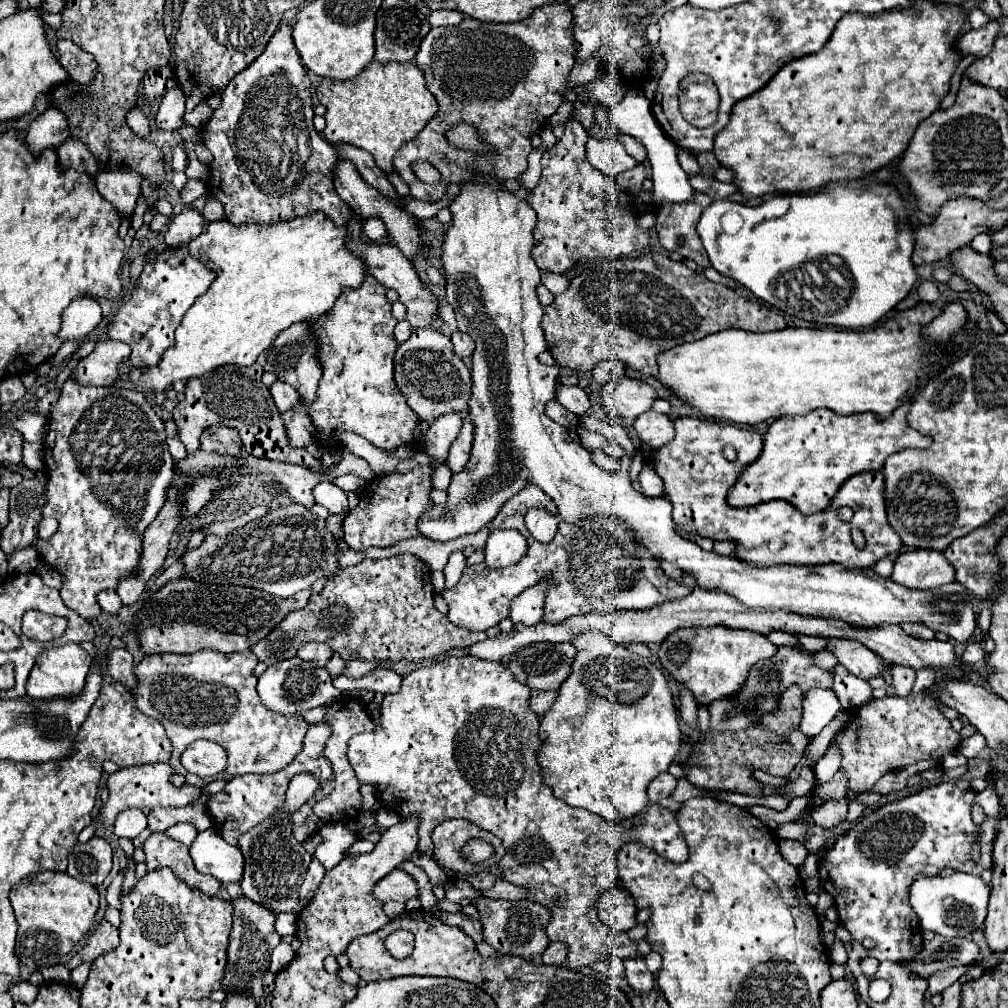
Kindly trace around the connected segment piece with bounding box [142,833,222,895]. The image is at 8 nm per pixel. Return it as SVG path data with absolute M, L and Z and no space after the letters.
M152 833L142 849L146 853L148 871L168 867L178 879L182 879L192 889L204 891L206 895L216 895L220 891L222 883L210 875L200 875L188 855L188 847L168 837L166 833Z

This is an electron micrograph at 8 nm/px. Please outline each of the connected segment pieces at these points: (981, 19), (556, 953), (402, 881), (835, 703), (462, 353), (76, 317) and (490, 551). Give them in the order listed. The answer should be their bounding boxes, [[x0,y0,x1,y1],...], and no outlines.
[[968,9,990,29],[542,943,566,967],[376,869,420,903],[800,689,840,737],[452,331,474,359],[58,297,102,341],[486,529,528,567]]

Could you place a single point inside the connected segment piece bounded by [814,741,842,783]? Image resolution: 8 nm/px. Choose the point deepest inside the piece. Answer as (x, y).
(830, 763)

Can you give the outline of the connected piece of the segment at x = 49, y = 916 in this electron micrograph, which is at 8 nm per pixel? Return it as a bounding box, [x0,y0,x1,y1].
[10,871,98,969]

